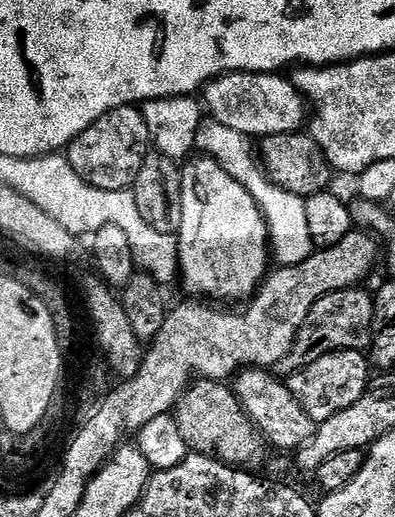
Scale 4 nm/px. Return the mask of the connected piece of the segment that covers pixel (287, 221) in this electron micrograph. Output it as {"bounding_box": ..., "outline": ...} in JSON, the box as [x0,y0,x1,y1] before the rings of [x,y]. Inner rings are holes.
{"bounding_box":[196,121,315,266],"outline":[[[205,121],[197,131],[196,150],[214,159],[223,170],[231,173],[231,177],[235,177],[235,181],[243,184],[247,193],[251,193],[253,200],[261,206],[265,224],[269,226],[271,255],[280,266],[299,265],[299,261],[307,261],[307,257],[313,255],[315,246],[307,227],[305,200],[295,193],[287,193],[279,189],[279,185],[269,180],[264,167],[258,162],[259,155],[255,150],[254,140],[250,136],[235,133],[235,129],[227,129],[227,125],[222,123]]]}

